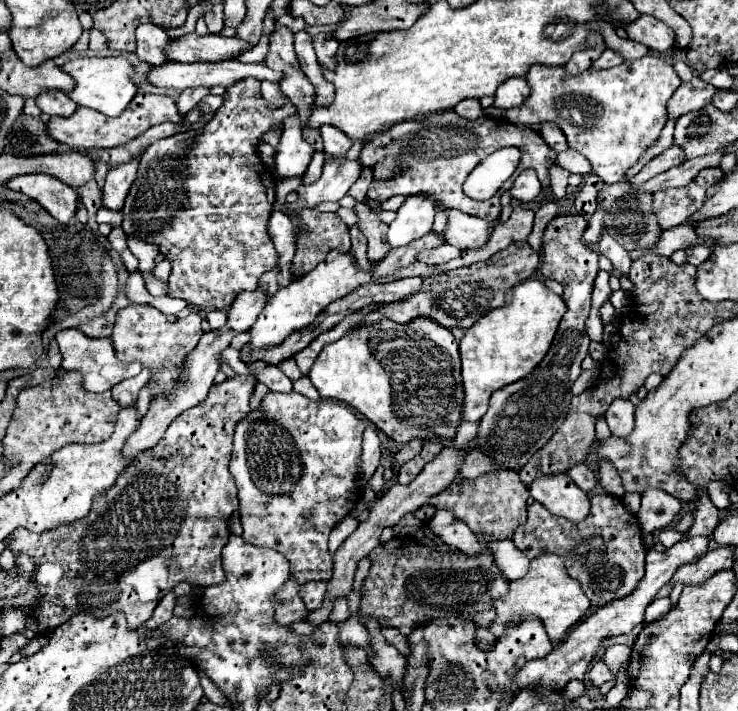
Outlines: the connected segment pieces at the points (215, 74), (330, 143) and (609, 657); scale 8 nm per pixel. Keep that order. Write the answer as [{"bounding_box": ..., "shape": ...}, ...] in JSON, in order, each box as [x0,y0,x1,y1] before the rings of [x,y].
[{"bounding_box":[147,59,283,89],"shape":[[[231,59],[231,61],[219,61],[219,63],[175,63],[175,61],[169,61],[165,65],[159,65],[159,67],[153,67],[153,71],[149,73],[147,81],[157,85],[157,87],[165,87],[165,89],[187,89],[187,87],[215,87],[215,85],[221,85],[221,87],[231,87],[235,83],[239,83],[241,79],[247,79],[247,77],[253,77],[253,79],[259,79],[259,81],[271,81],[271,83],[279,83],[283,79],[283,73],[281,71],[273,71],[269,69],[265,63],[253,63],[253,65],[245,65],[237,59]]]},{"bounding_box":[321,125,353,155],"shape":[[[323,125],[321,129],[321,137],[323,137],[323,143],[325,143],[325,153],[327,155],[345,155],[349,151],[349,147],[353,145],[353,141],[339,129],[331,127],[331,125]]]},{"bounding_box":[603,645,632,672],"shape":[[[613,645],[606,650],[603,661],[613,672],[617,672],[618,669],[614,670],[613,668],[622,667],[623,663],[630,659],[631,651],[632,647],[627,645]]]}]

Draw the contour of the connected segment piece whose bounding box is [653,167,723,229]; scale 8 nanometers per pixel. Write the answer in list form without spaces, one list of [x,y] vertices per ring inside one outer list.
[[[701,169],[699,175],[685,187],[657,191],[653,195],[653,215],[661,229],[671,229],[685,223],[707,199],[707,189],[721,183],[721,169]]]

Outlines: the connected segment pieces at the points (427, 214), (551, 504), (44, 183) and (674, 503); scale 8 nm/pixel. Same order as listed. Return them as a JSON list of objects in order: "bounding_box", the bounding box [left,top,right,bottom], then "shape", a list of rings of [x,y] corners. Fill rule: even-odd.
[{"bounding_box":[387,195,437,249],"shape":[[[423,195],[407,197],[407,201],[399,207],[395,221],[389,225],[387,233],[387,243],[391,249],[403,247],[425,233],[431,231],[433,227],[433,217],[435,217],[437,205]]]},{"bounding_box":[527,473,589,523],"shape":[[[567,473],[543,475],[529,483],[527,491],[557,517],[577,523],[589,515],[589,495],[579,489]]]},{"bounding_box":[7,173,79,223],"shape":[[[43,173],[19,175],[13,177],[7,183],[7,187],[25,193],[27,197],[41,203],[59,223],[67,223],[77,213],[77,205],[79,205],[77,191],[67,183],[59,181],[57,177],[43,175]]]},{"bounding_box":[637,489,681,533],"shape":[[[649,489],[641,495],[641,506],[637,520],[643,532],[653,533],[673,523],[681,503],[661,489]]]}]

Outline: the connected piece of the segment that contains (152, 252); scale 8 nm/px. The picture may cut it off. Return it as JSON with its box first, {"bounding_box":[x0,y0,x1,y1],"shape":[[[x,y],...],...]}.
{"bounding_box":[129,237,159,273],"shape":[[[129,237],[129,249],[137,255],[139,259],[139,271],[141,273],[153,273],[153,267],[155,267],[155,257],[159,253],[159,249],[151,243],[145,243],[145,241],[139,241],[135,237]]]}

